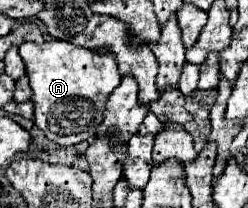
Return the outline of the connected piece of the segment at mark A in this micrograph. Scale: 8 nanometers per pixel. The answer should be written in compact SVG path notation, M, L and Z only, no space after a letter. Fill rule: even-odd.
M57 39L45 41L43 45L31 41L23 43L19 47L19 55L25 63L25 73L33 89L33 123L45 133L45 137L61 147L93 139L103 121L107 97L121 83L115 55L75 47L73 43Z

